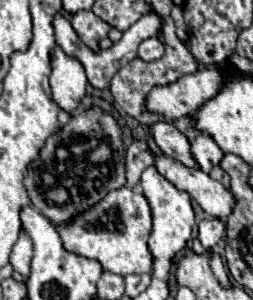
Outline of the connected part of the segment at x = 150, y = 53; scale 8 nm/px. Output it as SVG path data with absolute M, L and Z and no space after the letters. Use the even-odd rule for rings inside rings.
M148 38L138 48L138 58L146 60L146 62L160 60L162 56L164 56L164 44L160 42L160 38Z

